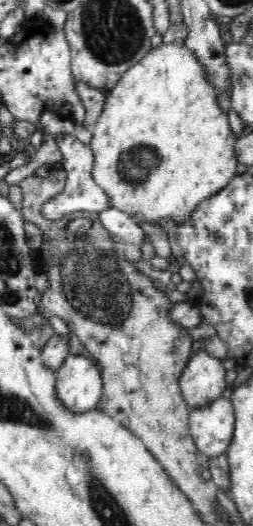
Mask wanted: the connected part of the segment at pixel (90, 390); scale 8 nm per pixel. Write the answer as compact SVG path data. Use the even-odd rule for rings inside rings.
M70 355L56 372L55 392L65 408L81 413L97 408L102 398L102 370L83 355Z

